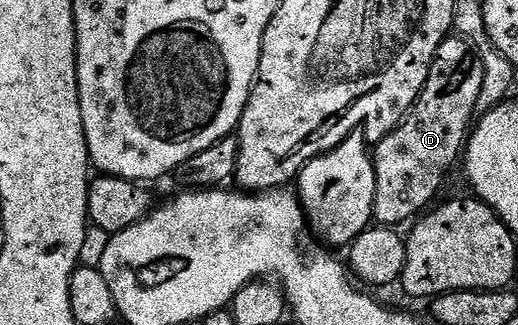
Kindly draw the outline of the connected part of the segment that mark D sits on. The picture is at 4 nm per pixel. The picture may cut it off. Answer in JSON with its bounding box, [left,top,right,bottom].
[372,37,483,229]

